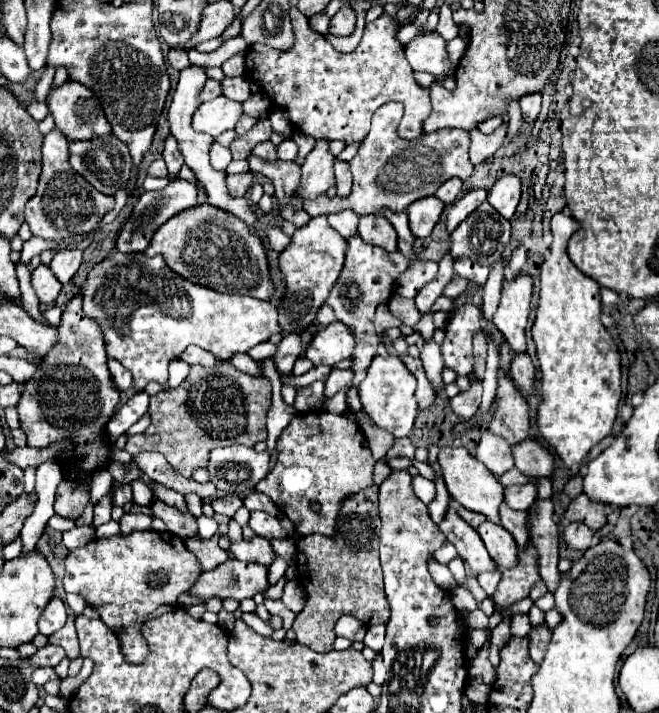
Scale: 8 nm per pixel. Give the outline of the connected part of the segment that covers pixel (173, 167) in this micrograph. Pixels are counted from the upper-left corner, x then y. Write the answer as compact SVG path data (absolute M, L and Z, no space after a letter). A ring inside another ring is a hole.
M169 134L165 138L165 146L163 146L163 160L167 164L167 170L171 176L177 176L179 170L181 170L181 164L183 164L183 156L179 154L179 146L177 146L177 140L173 138L173 134Z

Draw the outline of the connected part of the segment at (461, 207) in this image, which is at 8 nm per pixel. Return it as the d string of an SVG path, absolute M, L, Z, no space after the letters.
M471 190L459 202L455 202L447 214L447 230L453 232L459 222L463 222L483 200L487 198L487 190Z

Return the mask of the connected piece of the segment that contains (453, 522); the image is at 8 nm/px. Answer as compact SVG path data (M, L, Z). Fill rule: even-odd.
M453 508L447 510L447 518L439 524L439 528L447 536L447 540L457 548L459 556L471 568L471 572L481 574L487 570L495 570L495 562L487 554L477 530L471 528L463 518L459 518Z

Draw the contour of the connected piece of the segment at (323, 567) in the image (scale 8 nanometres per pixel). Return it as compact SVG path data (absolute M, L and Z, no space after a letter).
M371 484L365 490L343 498L339 504L339 516L337 516L337 530L333 536L323 534L311 534L297 542L297 566L301 574L301 586L307 594L305 608L295 616L293 632L297 636L297 642L303 646L309 646L315 652L329 652L333 650L335 642L335 622L343 614L351 614L359 618L365 624L387 624L389 618L389 602L383 592L383 576L379 566L379 486Z

